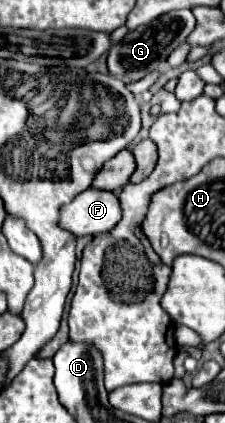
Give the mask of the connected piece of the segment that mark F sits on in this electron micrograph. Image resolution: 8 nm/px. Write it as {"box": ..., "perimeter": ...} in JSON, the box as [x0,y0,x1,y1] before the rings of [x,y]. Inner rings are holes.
{"box":[60,188,122,236],"perimeter":[[[88,188],[78,194],[60,212],[62,228],[74,232],[74,236],[88,236],[110,232],[122,218],[122,208],[116,192]]]}

